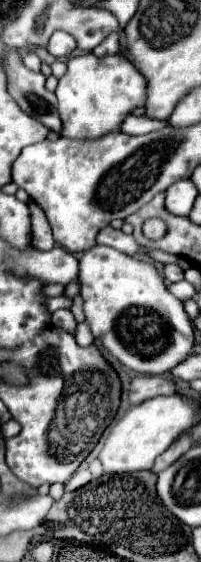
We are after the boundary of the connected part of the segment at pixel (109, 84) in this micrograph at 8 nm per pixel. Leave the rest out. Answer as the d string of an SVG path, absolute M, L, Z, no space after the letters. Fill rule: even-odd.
M88 52L68 58L68 72L58 80L56 98L62 120L60 136L72 140L98 140L110 132L118 132L124 118L146 104L146 78L120 54L98 58Z

